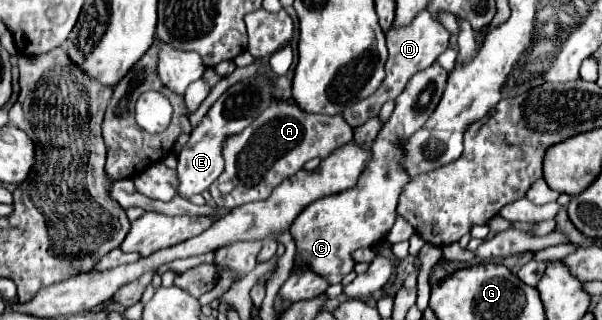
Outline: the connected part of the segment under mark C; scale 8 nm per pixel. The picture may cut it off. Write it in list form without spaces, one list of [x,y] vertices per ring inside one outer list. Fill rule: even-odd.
[[[437,61],[425,71],[415,73],[415,77],[411,77],[411,81],[407,83],[407,89],[395,99],[397,105],[393,115],[373,141],[373,157],[359,177],[359,183],[353,189],[347,189],[347,193],[337,193],[335,197],[315,201],[315,205],[309,205],[295,219],[295,225],[291,227],[291,235],[297,245],[293,273],[313,269],[329,283],[339,283],[349,271],[353,271],[353,253],[357,249],[373,247],[375,243],[387,239],[397,219],[399,195],[403,193],[403,187],[411,181],[409,173],[401,167],[403,143],[427,123],[427,119],[441,101],[445,85],[447,71]]]

